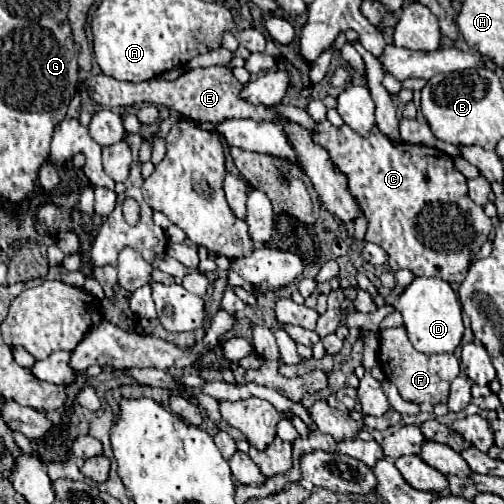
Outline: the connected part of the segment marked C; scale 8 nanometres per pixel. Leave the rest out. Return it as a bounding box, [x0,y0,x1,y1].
[310,121,492,283]

